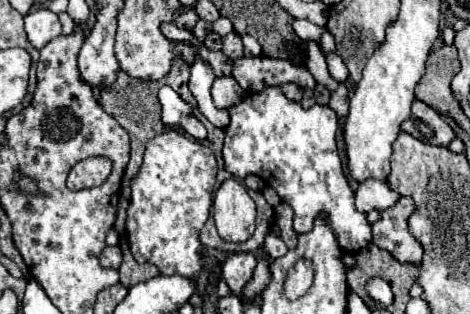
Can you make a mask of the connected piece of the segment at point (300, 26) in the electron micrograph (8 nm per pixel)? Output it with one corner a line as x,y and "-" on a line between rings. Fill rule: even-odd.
293,20
293,30
297,32
299,38
303,40
313,40
313,42
321,42
321,36
327,32
325,26
317,26
309,20

